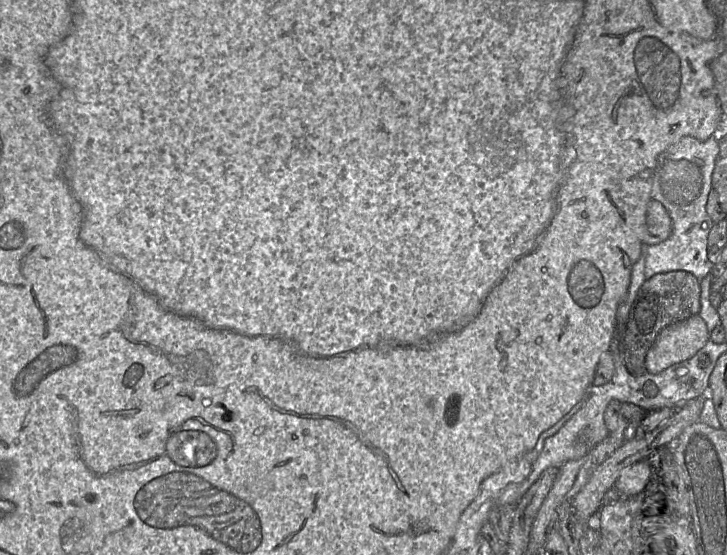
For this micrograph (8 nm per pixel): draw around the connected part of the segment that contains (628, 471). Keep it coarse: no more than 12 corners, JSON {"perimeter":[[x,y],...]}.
{"perimeter":[[646,460],[624,468],[614,487],[622,497],[641,493],[656,480]]}

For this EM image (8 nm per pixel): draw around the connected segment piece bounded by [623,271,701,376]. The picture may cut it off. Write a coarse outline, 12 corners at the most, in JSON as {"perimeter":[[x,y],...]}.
{"perimeter":[[659,273],[639,288],[623,327],[634,376],[666,327],[699,315],[700,280]]}

